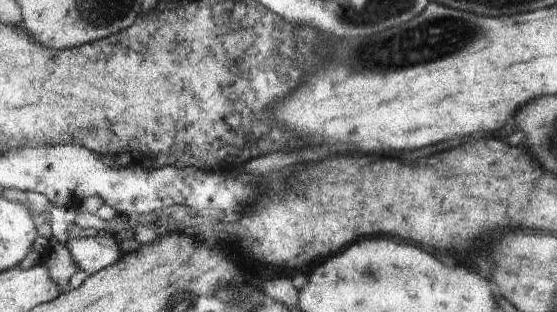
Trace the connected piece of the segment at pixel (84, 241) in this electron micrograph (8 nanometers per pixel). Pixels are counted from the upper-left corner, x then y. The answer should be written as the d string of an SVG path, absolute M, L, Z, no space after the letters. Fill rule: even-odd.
M76 232L65 244L77 268L87 275L115 264L123 252L116 236L100 236L94 232Z

